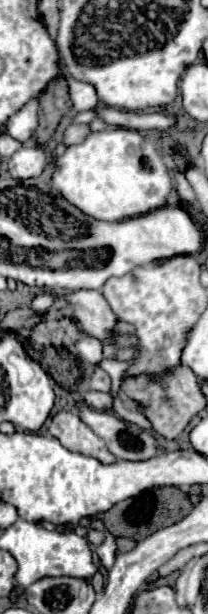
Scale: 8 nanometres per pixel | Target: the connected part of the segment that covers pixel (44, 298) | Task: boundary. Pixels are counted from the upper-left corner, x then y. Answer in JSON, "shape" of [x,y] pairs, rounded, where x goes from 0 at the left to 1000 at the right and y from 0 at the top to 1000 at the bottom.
{"shape":[[[216,476],[216,479],[178,482],[178,485],[159,485],[159,492],[139,495],[139,502],[149,502],[159,508],[216,508],[216,505],[236,505],[236,502],[255,498],[264,489],[274,489],[274,479],[264,479],[264,485],[255,485],[245,476]]]}

